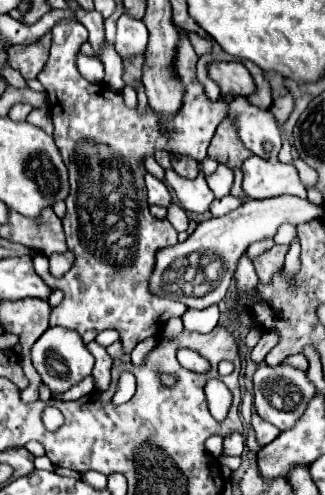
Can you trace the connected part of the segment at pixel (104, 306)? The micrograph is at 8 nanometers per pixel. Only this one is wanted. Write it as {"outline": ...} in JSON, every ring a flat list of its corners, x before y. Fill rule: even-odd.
{"outline":[[68,18,62,20,52,28,52,48,50,58,40,72,38,80,46,88,48,94,48,106,54,120,54,140,56,146,64,158,64,164,70,172,70,194,66,198,66,216,62,218,64,230,66,230,66,244,68,250,74,252,74,264,72,268,62,276,55,278,49,272,49,260,43,254,37,254,33,258,35,272,50,287,62,290,64,300,62,304,52,310,50,314,50,326,64,326,70,330,76,330,84,342,90,342,98,336,98,332,106,328,114,328,120,334,122,340,122,352,130,354,138,342,142,342,148,336,156,336,160,332,160,316,162,324,172,316,182,316,186,312,186,306,180,302,172,302,168,298,158,298,148,292,148,278,152,274,154,256,158,248,176,244,176,230,174,226,164,218,158,220,150,214,148,202,146,202,146,186,144,186,144,156,152,154,156,148,164,148,167,152,178,152,196,158,202,162,207,156,207,150,214,136,216,126,226,118,228,114,228,102,218,100,210,102,204,96,204,90,200,84,196,84,196,62,198,56,190,42,186,40,184,32,180,30,182,42,178,44,176,52,176,74,186,86,184,106,180,114,170,122,170,136,164,136,158,128,158,116,148,108,146,114,138,114,136,108,126,108,122,94,108,88,108,84,92,84,84,80,76,68,76,54,80,52,80,46,88,40,88,30,76,20]]}

